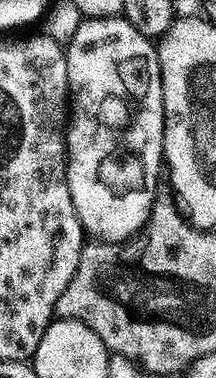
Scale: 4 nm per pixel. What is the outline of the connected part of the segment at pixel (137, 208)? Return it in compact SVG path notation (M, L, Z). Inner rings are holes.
M98 16L81 19L74 38L66 45L66 70L68 71L68 95L70 97L70 127L66 132L66 163L68 166L68 189L74 202L80 224L85 233L96 242L123 242L131 240L148 223L148 216L156 198L158 181L162 176L164 160L164 103L162 102L162 78L158 75L160 63L156 57L156 44L143 36L130 21L120 16Z

